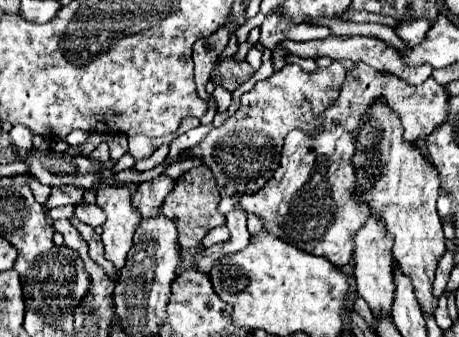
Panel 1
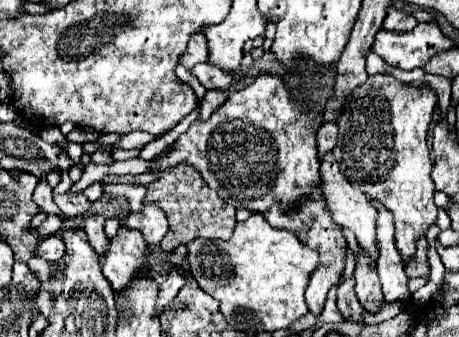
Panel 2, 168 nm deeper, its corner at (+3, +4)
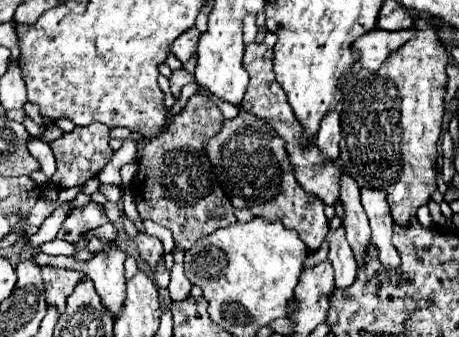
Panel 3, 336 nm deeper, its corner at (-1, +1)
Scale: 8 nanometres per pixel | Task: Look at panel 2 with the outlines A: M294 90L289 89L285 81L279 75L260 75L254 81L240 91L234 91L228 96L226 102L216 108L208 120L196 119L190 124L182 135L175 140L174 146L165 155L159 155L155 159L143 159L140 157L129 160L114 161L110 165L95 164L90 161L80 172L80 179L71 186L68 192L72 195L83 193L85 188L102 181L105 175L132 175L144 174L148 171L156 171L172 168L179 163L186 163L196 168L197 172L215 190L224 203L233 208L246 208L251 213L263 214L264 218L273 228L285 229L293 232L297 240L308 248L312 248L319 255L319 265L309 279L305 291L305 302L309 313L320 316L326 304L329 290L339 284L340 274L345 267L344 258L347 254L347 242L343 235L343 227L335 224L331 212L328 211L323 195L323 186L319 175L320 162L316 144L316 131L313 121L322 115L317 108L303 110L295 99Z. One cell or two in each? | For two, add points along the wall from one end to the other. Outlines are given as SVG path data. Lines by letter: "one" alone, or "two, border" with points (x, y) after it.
A: two, border (319, 183), (309, 196), (301, 199), (291, 208), (280, 208), (274, 204), (263, 214)

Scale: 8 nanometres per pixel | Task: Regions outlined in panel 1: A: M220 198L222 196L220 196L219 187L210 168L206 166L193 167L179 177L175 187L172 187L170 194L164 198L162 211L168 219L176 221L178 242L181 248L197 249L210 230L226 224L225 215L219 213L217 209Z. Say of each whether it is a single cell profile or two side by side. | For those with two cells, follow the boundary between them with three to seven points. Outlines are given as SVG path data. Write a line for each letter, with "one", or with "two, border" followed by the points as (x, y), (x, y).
A: one

